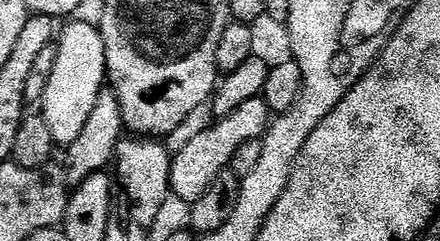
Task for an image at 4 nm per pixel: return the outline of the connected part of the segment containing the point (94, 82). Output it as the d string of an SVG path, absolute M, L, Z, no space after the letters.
M95 23L68 24L59 33L56 49L58 58L54 62L54 74L46 82L42 115L56 145L67 146L82 134L82 126L86 126L86 118L90 118L90 110L94 110L94 102L98 102L98 94L106 86L106 46Z

